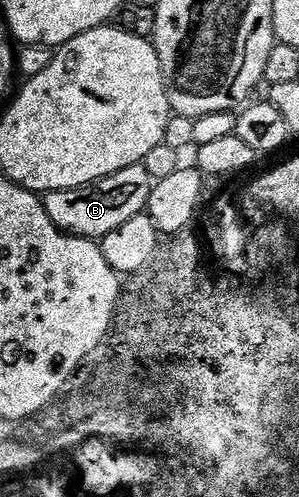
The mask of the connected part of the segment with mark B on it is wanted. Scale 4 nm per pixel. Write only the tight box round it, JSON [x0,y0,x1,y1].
[42,163,153,239]

